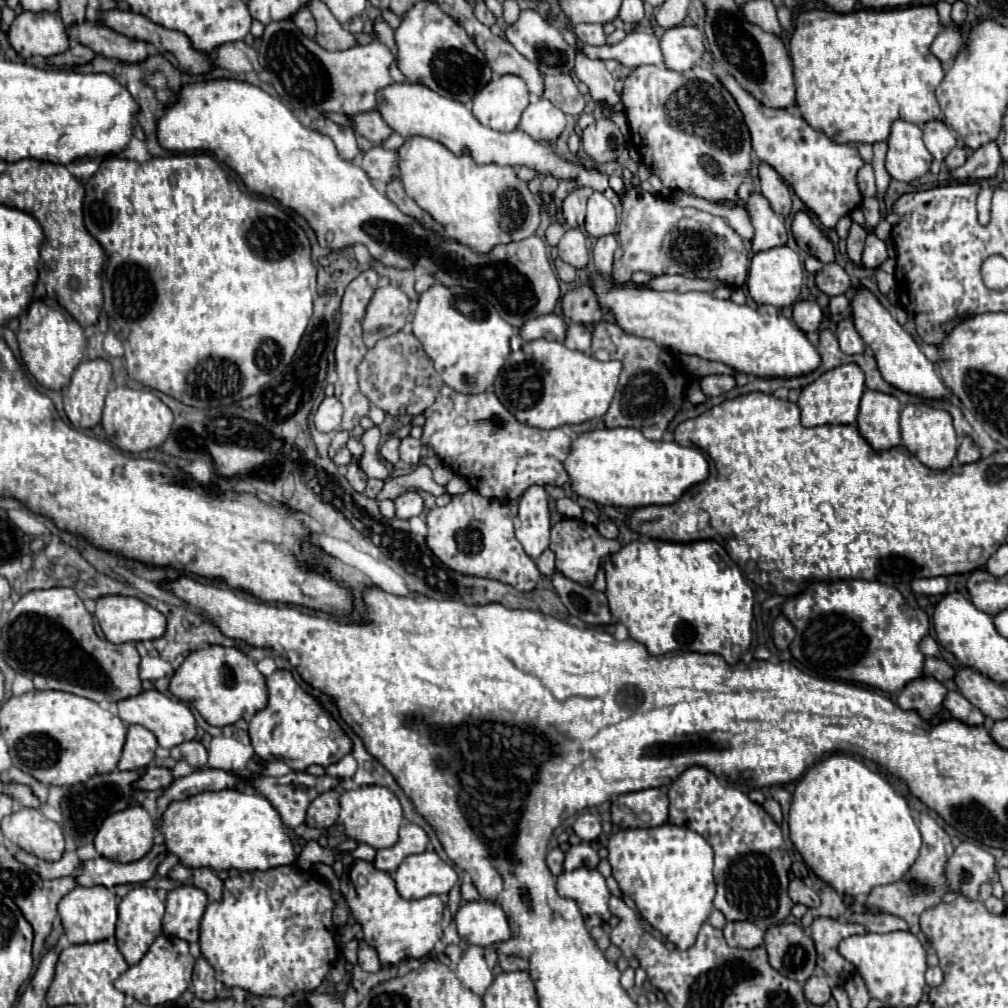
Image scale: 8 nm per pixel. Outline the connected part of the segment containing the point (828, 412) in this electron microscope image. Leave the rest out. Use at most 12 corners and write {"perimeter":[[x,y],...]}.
{"perimeter":[[858,365],[802,389],[804,427],[854,425],[866,391]]}

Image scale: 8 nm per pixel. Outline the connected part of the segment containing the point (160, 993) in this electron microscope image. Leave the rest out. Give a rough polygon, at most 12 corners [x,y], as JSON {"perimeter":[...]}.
{"perimeter":[[158,935],[116,989],[144,1005],[174,1001],[192,981],[186,941]]}

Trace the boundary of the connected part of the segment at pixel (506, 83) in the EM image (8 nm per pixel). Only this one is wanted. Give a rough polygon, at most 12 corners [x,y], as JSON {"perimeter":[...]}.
{"perimeter":[[518,75],[494,77],[474,97],[474,117],[514,131],[528,105]]}

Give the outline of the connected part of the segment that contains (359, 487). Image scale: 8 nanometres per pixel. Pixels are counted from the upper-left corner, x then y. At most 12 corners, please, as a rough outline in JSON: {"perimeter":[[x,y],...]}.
{"perimeter":[[358,461],[346,469],[346,479],[362,493],[368,477],[362,473]]}

